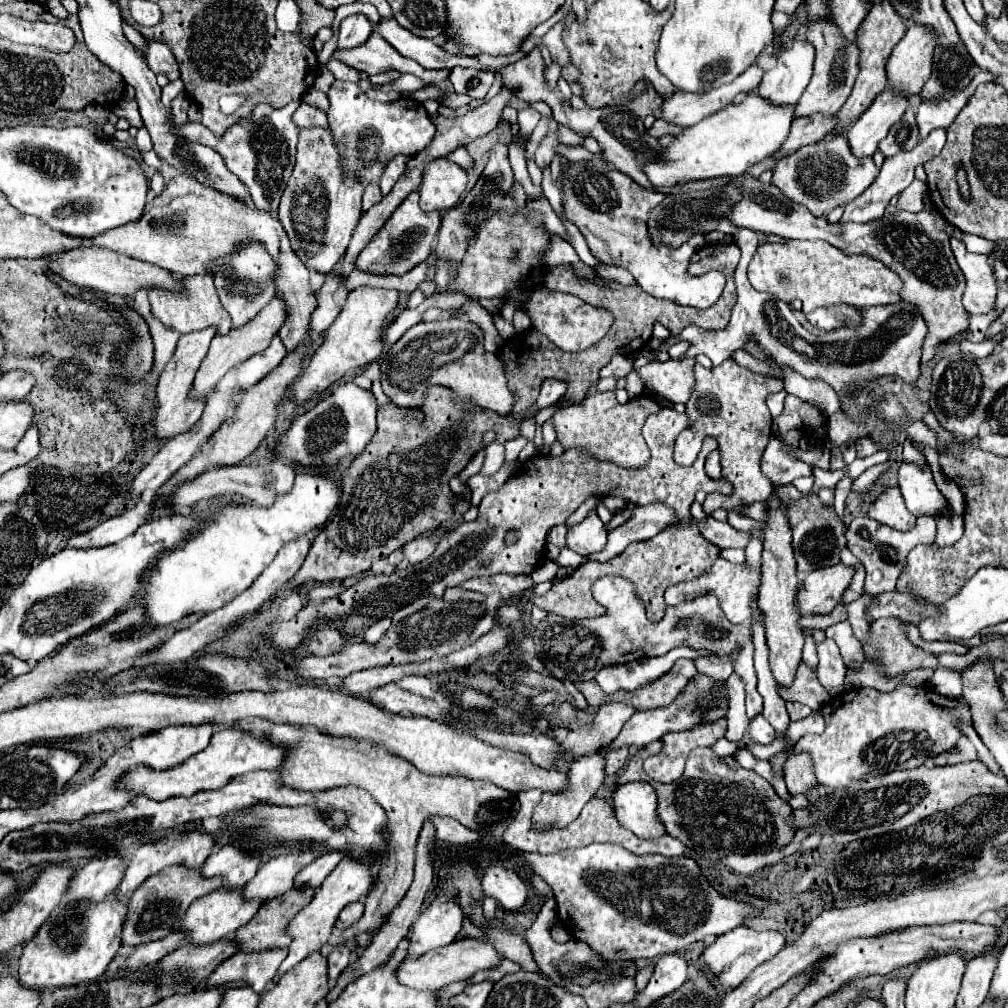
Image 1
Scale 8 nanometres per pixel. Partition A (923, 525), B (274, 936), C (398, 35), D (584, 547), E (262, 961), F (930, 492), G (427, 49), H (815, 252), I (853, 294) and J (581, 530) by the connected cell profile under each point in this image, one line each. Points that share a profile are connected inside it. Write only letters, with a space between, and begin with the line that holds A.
A
B
C G
D J
E
F
H I

